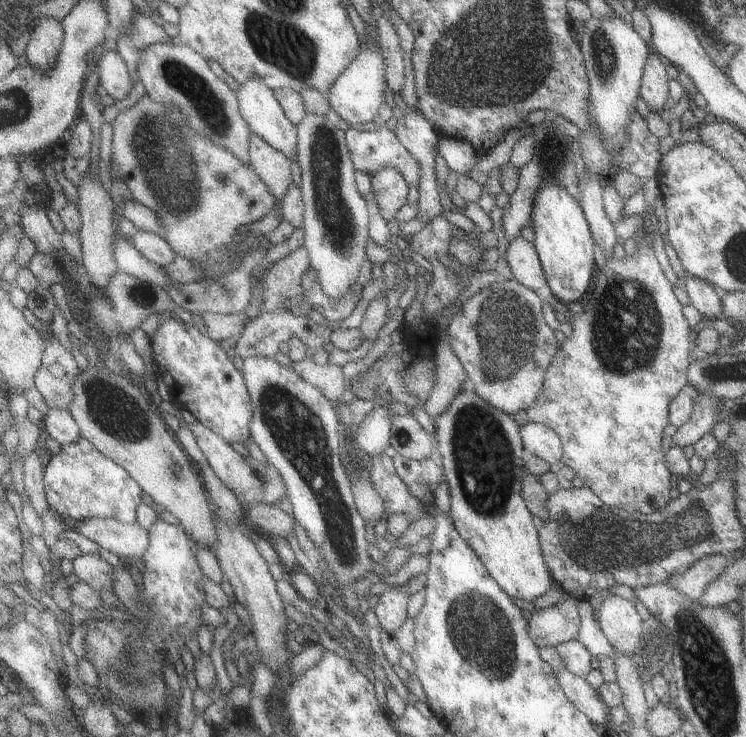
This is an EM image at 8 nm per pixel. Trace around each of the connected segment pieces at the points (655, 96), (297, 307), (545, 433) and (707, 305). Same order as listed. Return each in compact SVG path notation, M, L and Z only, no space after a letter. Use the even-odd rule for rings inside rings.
M651 50L641 77L639 96L654 112L665 107L669 98L669 76L666 66L667 62L662 56Z
M305 245L276 264L267 275L263 312L292 310L305 315L311 306L303 288L303 279L312 266L310 252Z
M529 423L521 428L524 449L529 455L544 460L548 465L561 461L562 444L560 438L550 428L539 423Z
M688 272L679 279L679 284L684 288L692 306L702 316L723 318L721 292L714 285Z

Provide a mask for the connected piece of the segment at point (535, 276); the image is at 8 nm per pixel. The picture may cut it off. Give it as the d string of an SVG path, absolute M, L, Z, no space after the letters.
M520 235L510 241L504 257L514 275L514 279L532 291L547 286L547 281L532 242L527 242Z

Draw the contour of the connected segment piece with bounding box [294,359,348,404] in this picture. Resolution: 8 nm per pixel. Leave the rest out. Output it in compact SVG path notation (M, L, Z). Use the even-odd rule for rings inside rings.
M307 359L303 362L294 363L294 368L302 374L305 380L318 386L330 400L337 402L337 404L348 388L342 367L317 366L311 359Z

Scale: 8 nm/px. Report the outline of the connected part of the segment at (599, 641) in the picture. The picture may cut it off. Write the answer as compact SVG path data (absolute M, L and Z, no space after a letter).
M589 600L580 601L577 605L577 612L580 618L580 625L575 640L581 643L588 652L593 652L598 658L613 658L615 648L607 641L604 632L600 629L595 620Z

